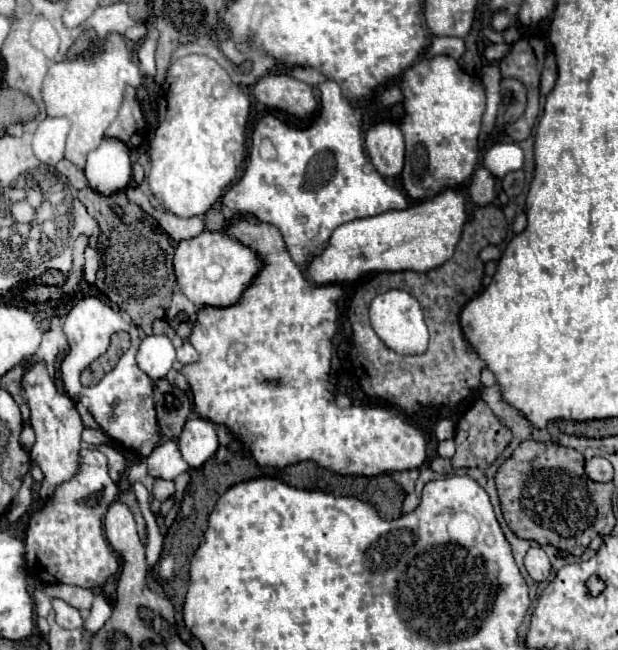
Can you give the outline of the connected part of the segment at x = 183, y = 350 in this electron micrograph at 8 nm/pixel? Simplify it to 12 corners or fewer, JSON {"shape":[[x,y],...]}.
{"shape":[[188,341],[176,349],[176,357],[182,365],[196,363],[198,353]]}

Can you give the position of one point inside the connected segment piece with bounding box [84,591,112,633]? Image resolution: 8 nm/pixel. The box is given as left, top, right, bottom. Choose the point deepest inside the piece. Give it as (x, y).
(101, 610)

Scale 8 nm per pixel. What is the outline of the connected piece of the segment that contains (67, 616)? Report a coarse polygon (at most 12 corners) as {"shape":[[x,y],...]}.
{"shape":[[52,599],[56,623],[64,629],[82,627],[80,611],[62,599]]}

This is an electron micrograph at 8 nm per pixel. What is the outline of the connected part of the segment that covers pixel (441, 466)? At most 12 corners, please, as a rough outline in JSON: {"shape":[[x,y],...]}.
{"shape":[[478,399],[456,427],[456,455],[430,467],[486,469],[512,431]]}

